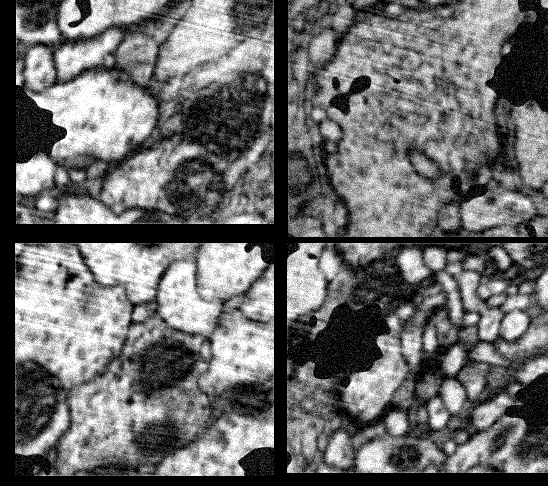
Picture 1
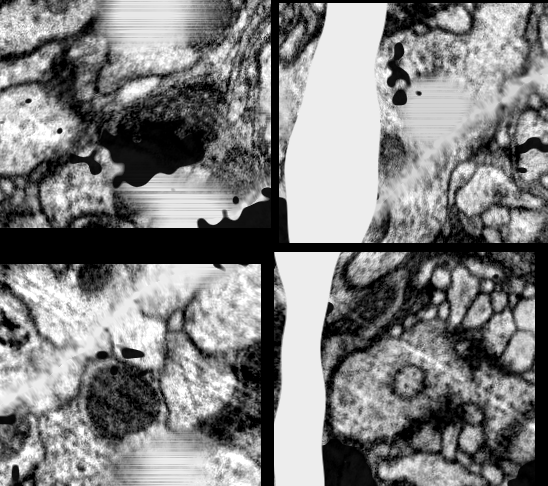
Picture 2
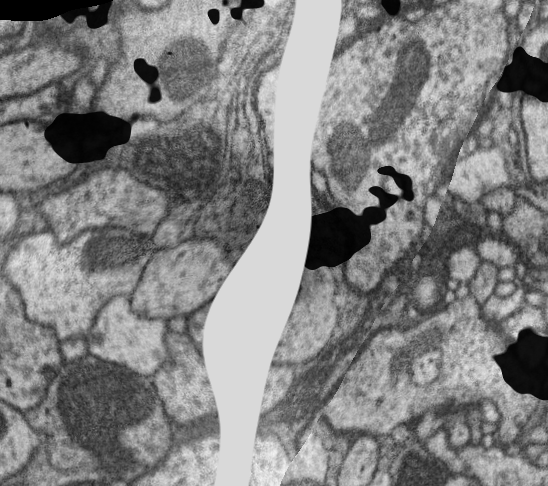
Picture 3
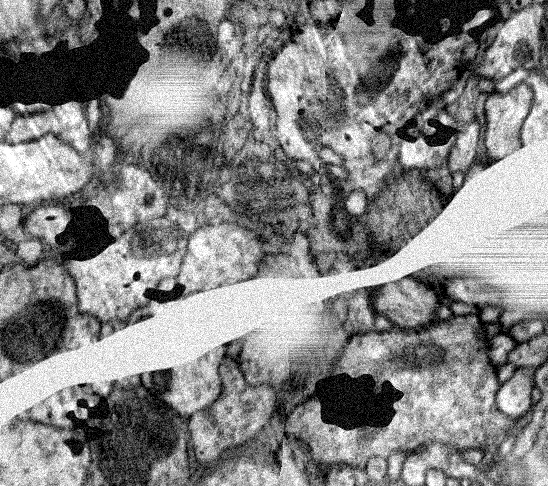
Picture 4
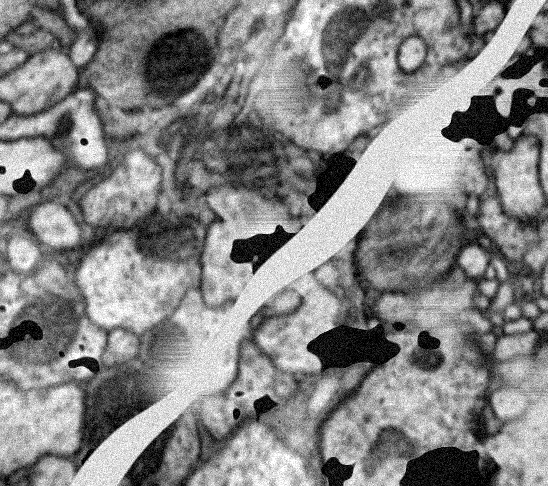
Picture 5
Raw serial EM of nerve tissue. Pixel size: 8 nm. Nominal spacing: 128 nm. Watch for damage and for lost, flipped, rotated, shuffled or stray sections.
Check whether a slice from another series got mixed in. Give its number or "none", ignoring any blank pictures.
none

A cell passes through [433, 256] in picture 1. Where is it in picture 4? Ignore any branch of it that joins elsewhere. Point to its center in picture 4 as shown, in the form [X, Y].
[471, 289]

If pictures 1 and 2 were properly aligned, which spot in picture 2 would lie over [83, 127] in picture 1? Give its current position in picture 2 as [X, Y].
[18, 129]

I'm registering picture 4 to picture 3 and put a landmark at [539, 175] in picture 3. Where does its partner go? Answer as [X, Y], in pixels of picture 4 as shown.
[497, 145]

